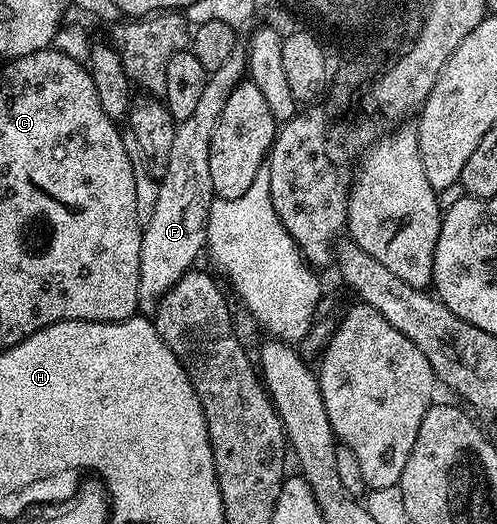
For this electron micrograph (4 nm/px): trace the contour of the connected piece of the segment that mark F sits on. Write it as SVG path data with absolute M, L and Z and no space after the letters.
M237 46L206 78L203 93L196 109L187 121L177 123L175 142L171 144L171 157L167 160L167 173L159 181L155 209L151 221L143 227L139 249L139 293L137 306L140 314L152 316L157 302L189 271L194 270L197 254L202 254L207 243L209 210L215 198L211 185L211 133L223 113L227 97L246 78L247 51Z

